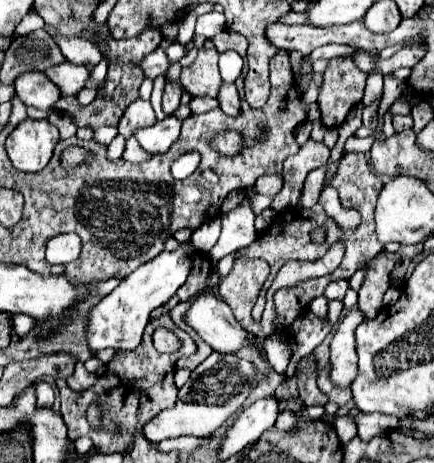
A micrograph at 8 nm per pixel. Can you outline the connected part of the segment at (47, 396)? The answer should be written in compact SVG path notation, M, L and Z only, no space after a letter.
M37 382L35 390L37 390L37 402L39 402L39 406L51 406L53 404L53 388L51 388L51 384Z

